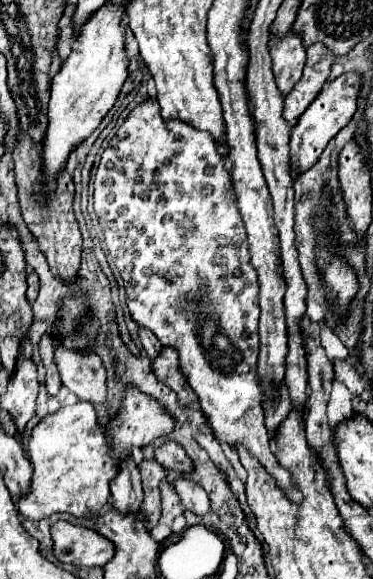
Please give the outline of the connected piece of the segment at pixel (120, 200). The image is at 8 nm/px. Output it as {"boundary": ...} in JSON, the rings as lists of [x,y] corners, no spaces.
{"boundary":[[[147,100],[139,104],[123,122],[123,126],[117,130],[117,134],[111,138],[109,146],[101,154],[101,162],[97,168],[95,176],[95,214],[99,218],[99,226],[105,234],[105,244],[109,248],[109,254],[113,256],[117,270],[121,272],[121,278],[125,280],[125,290],[127,290],[127,308],[131,318],[141,326],[151,330],[163,346],[171,346],[179,354],[179,370],[187,378],[189,386],[195,390],[203,414],[211,422],[213,434],[221,440],[227,442],[229,446],[243,444],[253,456],[259,458],[259,462],[267,468],[267,472],[279,482],[279,486],[285,490],[285,494],[293,502],[301,502],[301,492],[293,484],[293,474],[279,464],[275,454],[271,452],[269,446],[269,434],[265,428],[265,414],[263,414],[263,392],[259,390],[259,374],[257,374],[257,356],[259,356],[259,284],[255,278],[255,268],[251,266],[251,254],[247,250],[247,232],[243,230],[243,220],[239,218],[239,210],[235,206],[235,194],[231,194],[231,178],[229,172],[223,168],[225,158],[217,152],[217,144],[211,138],[211,134],[199,132],[191,128],[185,122],[165,122],[159,114],[159,106],[155,100]]]}

